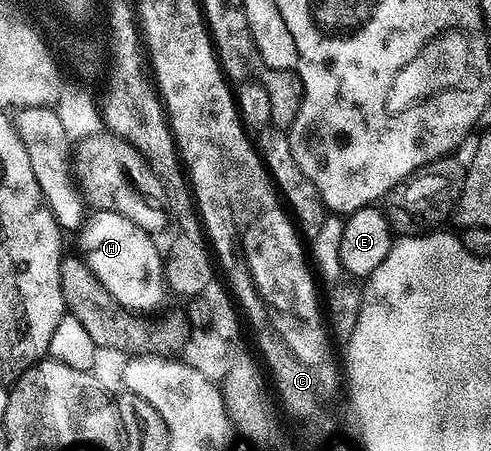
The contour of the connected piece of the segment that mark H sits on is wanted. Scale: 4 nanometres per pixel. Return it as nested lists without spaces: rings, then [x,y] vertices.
[[[101,209],[93,212],[78,230],[79,256],[88,269],[106,287],[106,291],[124,309],[148,311],[166,297],[164,284],[164,259],[162,249],[155,245],[153,234],[146,232],[138,223]]]

